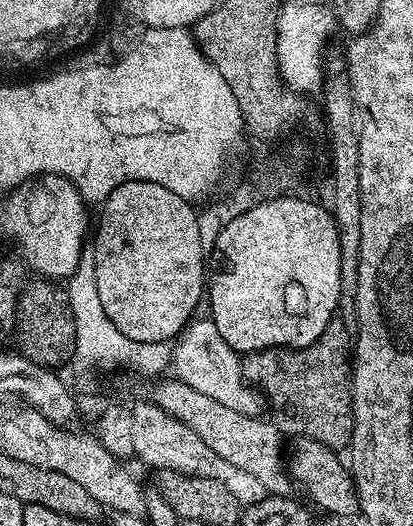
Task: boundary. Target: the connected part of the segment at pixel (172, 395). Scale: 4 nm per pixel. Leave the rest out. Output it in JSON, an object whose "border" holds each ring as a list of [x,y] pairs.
{"border":[[[169,379],[157,381],[159,384],[154,388],[153,403],[159,404],[172,418],[188,426],[188,430],[192,430],[196,438],[200,438],[200,442],[204,442],[204,446],[212,450],[212,454],[220,454],[220,458],[224,458],[224,462],[232,462],[236,470],[252,474],[252,478],[256,478],[269,495],[291,495],[292,481],[284,463],[284,436],[279,432],[277,424],[258,416],[236,414],[236,410],[208,398],[208,394],[192,390],[192,386],[188,386],[183,380]]]}

